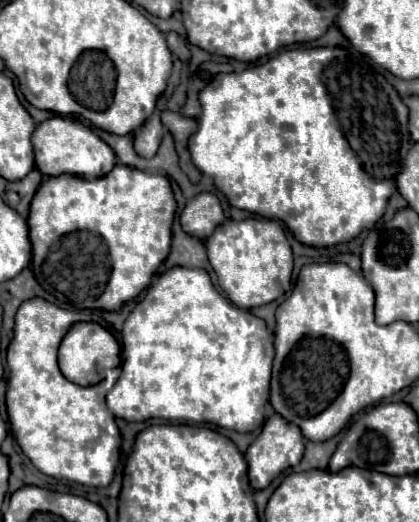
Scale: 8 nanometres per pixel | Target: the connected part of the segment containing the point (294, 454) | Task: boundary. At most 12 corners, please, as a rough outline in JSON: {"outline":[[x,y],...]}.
{"outline":[[271,415],[249,445],[249,481],[265,489],[299,465],[301,429]]}

